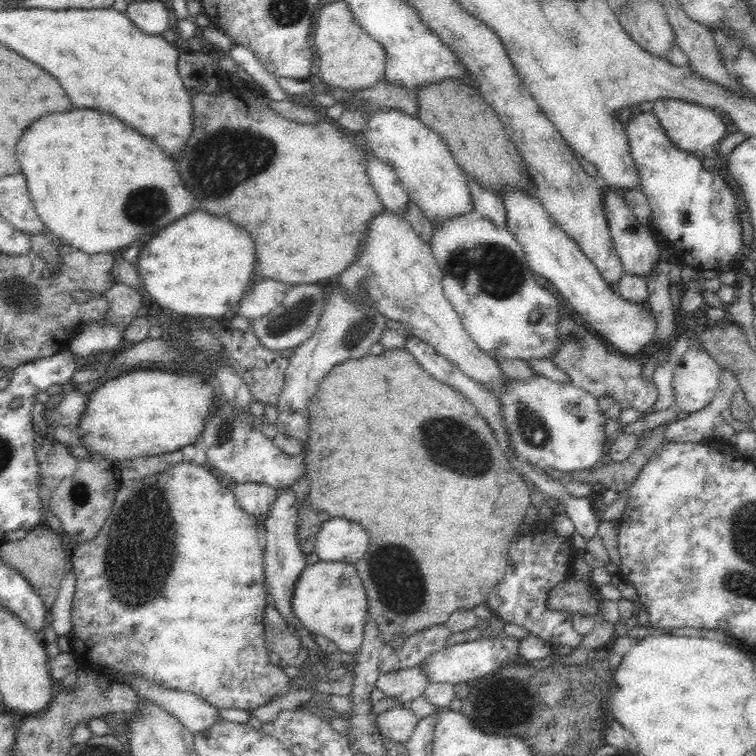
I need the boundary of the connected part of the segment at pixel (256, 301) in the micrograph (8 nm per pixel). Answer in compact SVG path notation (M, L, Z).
M266 280L266 282L254 282L254 288L247 290L239 302L236 313L249 319L262 318L268 316L280 304L282 304L287 284Z

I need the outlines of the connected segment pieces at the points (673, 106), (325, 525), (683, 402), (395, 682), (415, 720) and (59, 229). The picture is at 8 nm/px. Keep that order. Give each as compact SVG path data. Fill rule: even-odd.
M658 99L654 101L651 111L656 115L669 142L688 154L704 154L704 150L708 150L710 146L713 148L726 136L727 119L709 108L702 108L699 104L680 99Z
M325 516L316 534L315 551L322 561L356 565L368 550L368 533L357 522Z
M692 343L682 356L673 379L674 407L685 415L710 404L721 380L722 369L697 344Z
M420 663L378 676L378 688L385 697L397 698L408 703L423 696L430 683L432 679Z
M395 706L376 716L376 727L382 737L405 745L411 740L420 720L421 718L415 716L409 706Z
M72 108L68 112L40 116L22 134L16 146L16 160L20 162L30 198L48 234L54 241L90 255L130 247L139 238L170 224L172 218L188 214L190 206L196 204L182 186L174 162L166 158L157 144L129 124L96 109Z

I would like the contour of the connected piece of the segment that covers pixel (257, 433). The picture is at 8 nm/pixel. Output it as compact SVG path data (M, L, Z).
M218 390L217 401L204 419L201 435L207 458L207 466L224 472L232 478L234 485L256 483L268 484L274 488L292 486L300 476L305 475L304 457L288 456L280 452L260 430L254 427L254 415L250 409L238 409L232 405L226 395Z

